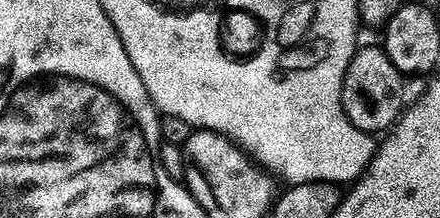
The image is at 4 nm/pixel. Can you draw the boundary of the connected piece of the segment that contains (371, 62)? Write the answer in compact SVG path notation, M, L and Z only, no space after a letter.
M360 46L355 52L353 61L349 61L349 69L345 73L345 81L341 89L341 105L343 112L353 121L358 131L383 133L394 124L404 110L403 82L405 76L398 71L383 52L382 46Z

